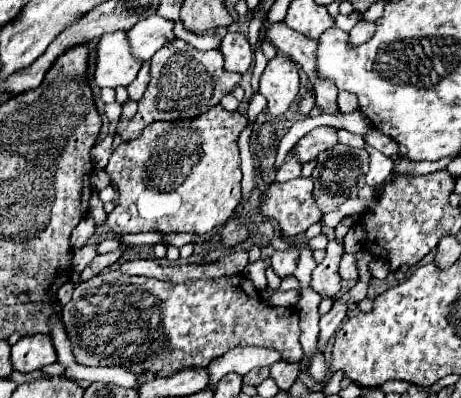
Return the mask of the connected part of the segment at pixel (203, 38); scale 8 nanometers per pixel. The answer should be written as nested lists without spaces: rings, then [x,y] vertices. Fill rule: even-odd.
[[[181,21],[175,22],[174,34],[178,39],[182,39],[195,48],[203,51],[219,49],[221,43],[221,38],[217,35],[197,35],[187,31]]]

